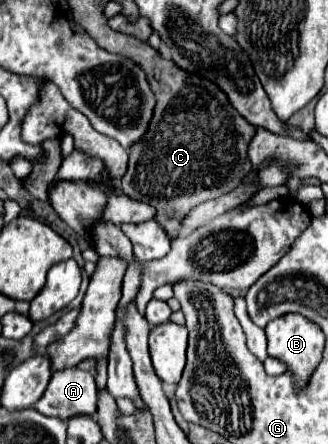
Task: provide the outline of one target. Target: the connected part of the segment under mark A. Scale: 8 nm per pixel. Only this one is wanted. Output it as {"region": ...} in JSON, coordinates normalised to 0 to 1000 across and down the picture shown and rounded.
{"region":[[[207,827],[159,840],[146,876],[116,899],[110,921],[146,939],[177,939],[195,948],[244,930],[287,935],[293,890],[287,849],[238,827]]]}

